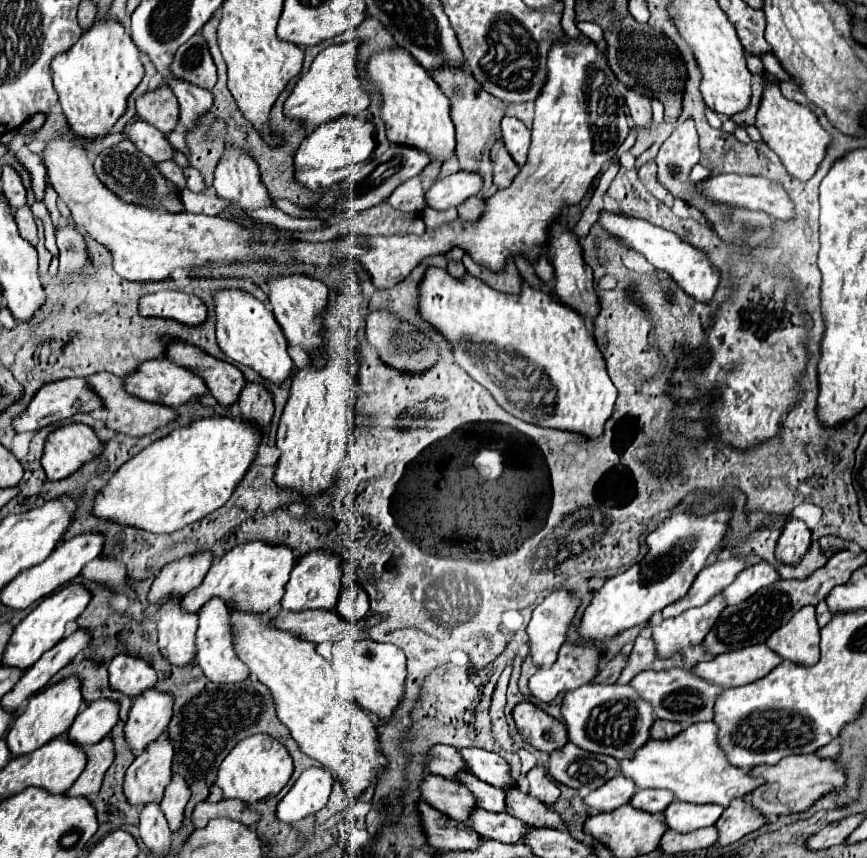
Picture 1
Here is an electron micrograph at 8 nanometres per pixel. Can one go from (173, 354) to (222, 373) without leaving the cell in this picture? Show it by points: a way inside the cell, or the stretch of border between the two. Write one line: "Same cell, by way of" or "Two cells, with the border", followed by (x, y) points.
Same cell, by way of (219, 367)

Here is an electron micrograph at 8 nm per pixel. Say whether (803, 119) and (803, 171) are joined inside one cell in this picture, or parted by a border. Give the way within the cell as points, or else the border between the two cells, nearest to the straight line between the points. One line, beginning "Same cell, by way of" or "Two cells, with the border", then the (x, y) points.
Same cell, by way of (802, 145)

